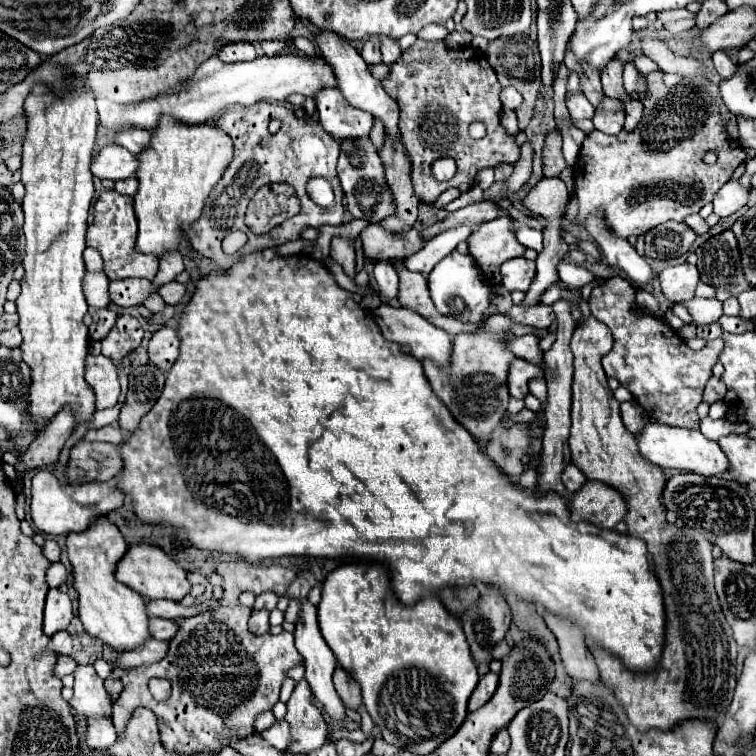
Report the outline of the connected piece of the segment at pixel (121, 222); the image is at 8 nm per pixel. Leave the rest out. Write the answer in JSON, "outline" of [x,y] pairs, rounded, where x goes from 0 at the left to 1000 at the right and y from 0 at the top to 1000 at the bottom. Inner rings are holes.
{"outline":[[[136,253],[134,261],[123,271],[123,295],[115,306],[115,319],[120,327],[128,327],[136,340],[136,361],[147,369],[171,369],[189,366],[202,369],[210,356],[208,337],[187,337],[179,329],[181,319],[181,290],[176,279],[176,261],[160,258],[155,253]]]}

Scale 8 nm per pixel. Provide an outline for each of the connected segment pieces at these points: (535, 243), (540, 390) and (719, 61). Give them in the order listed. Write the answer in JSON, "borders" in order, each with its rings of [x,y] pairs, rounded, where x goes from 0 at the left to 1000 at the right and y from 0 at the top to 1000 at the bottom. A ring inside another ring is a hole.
{"borders":[[[[679,292],[679,303],[681,303],[681,313],[687,321],[692,321],[697,329],[708,329],[710,335],[718,332],[718,311],[713,303],[705,303],[697,295],[689,292]]],[[[706,500],[700,508],[700,519],[705,521],[714,530],[720,530],[724,526],[724,512],[720,500]]],[[[948,67],[943,73],[943,86],[956,104],[964,104],[964,99],[970,99],[970,94],[975,94],[975,83],[970,83],[959,67]]]]}

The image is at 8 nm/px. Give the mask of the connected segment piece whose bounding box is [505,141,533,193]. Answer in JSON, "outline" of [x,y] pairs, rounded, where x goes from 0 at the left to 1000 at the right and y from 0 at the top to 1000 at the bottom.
{"outline":[[[694,187],[689,192],[689,210],[679,218],[681,226],[679,226],[676,237],[671,239],[668,255],[681,255],[681,253],[687,253],[697,242],[697,237],[702,231],[702,208],[705,208],[705,194],[702,194],[700,187]]]}

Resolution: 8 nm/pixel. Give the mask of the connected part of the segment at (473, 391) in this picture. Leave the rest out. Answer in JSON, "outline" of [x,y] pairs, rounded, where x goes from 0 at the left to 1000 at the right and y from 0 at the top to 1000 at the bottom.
{"outline":[[[649,417],[639,438],[599,446],[599,470],[594,485],[578,485],[578,480],[567,480],[567,475],[560,480],[562,499],[573,520],[586,530],[599,554],[626,575],[639,597],[647,586],[652,565],[657,565],[657,560],[663,560],[665,549],[671,546],[671,491],[679,467],[668,459],[665,446],[673,443],[673,430],[679,427],[681,425],[668,417]]]}

